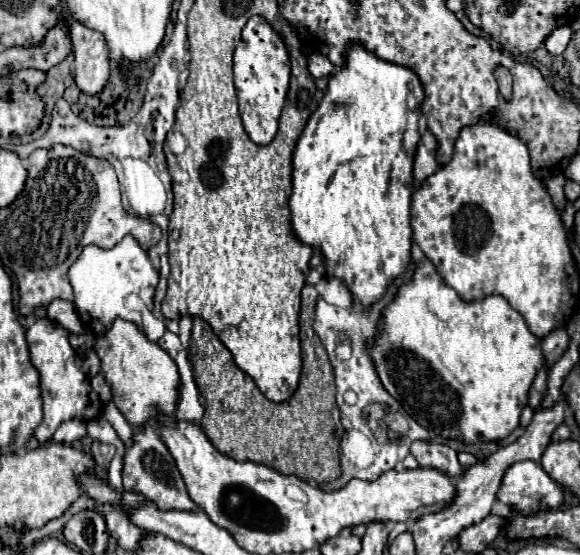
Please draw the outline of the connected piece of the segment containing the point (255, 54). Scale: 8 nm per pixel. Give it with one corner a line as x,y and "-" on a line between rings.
252,17
242,29
242,39
233,55
233,82
238,95
240,117
246,133
256,145
268,145
278,131
278,117
290,81
290,59
280,35
262,19

